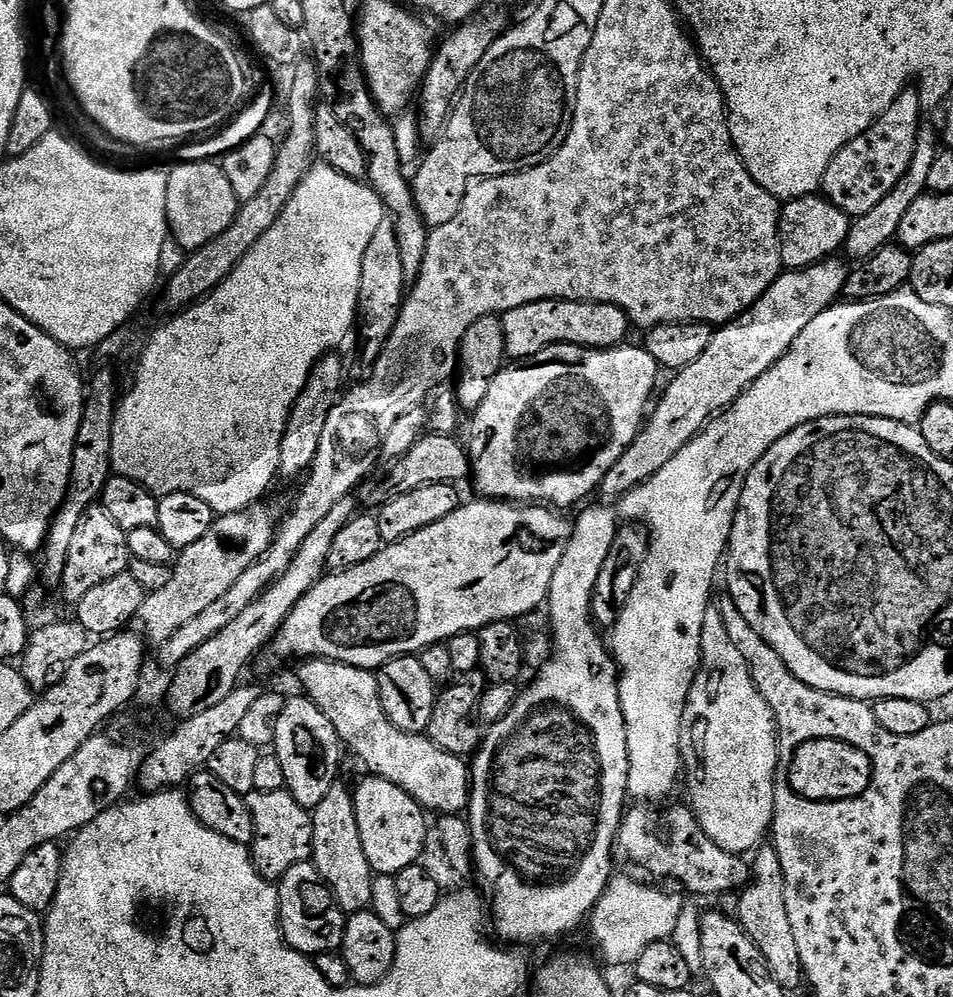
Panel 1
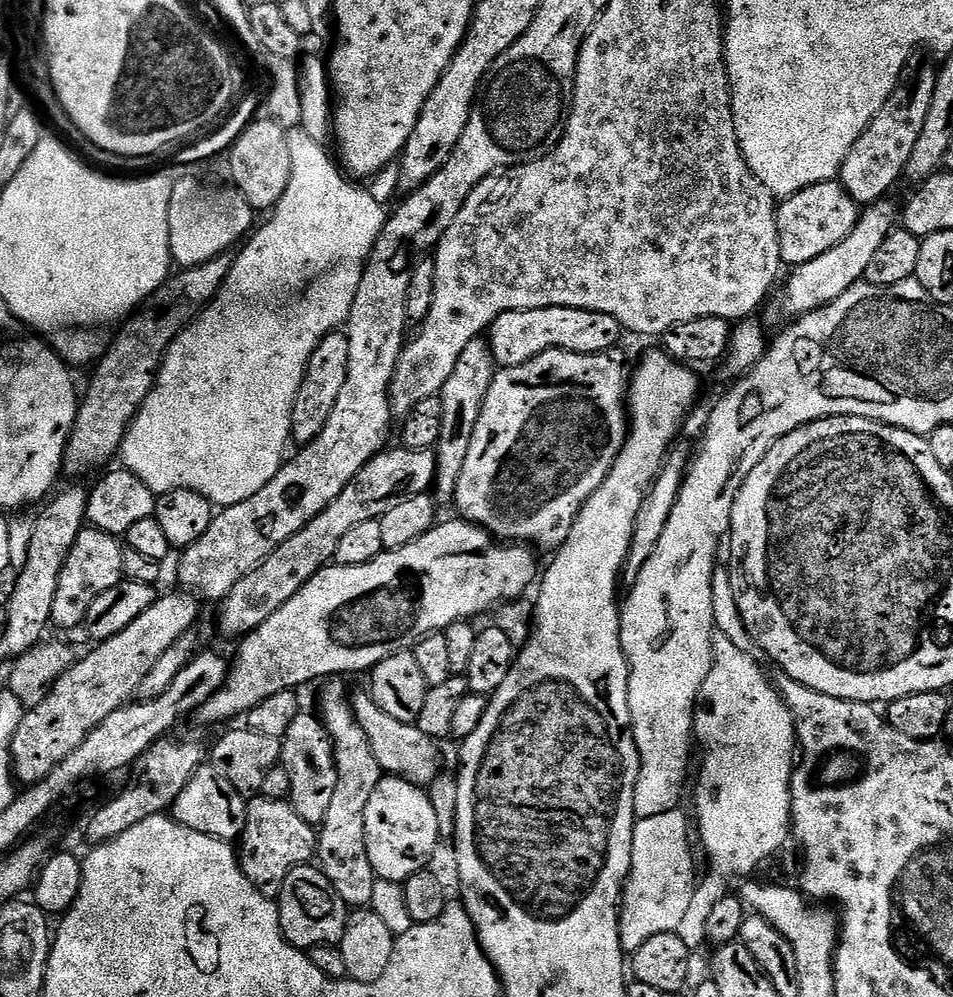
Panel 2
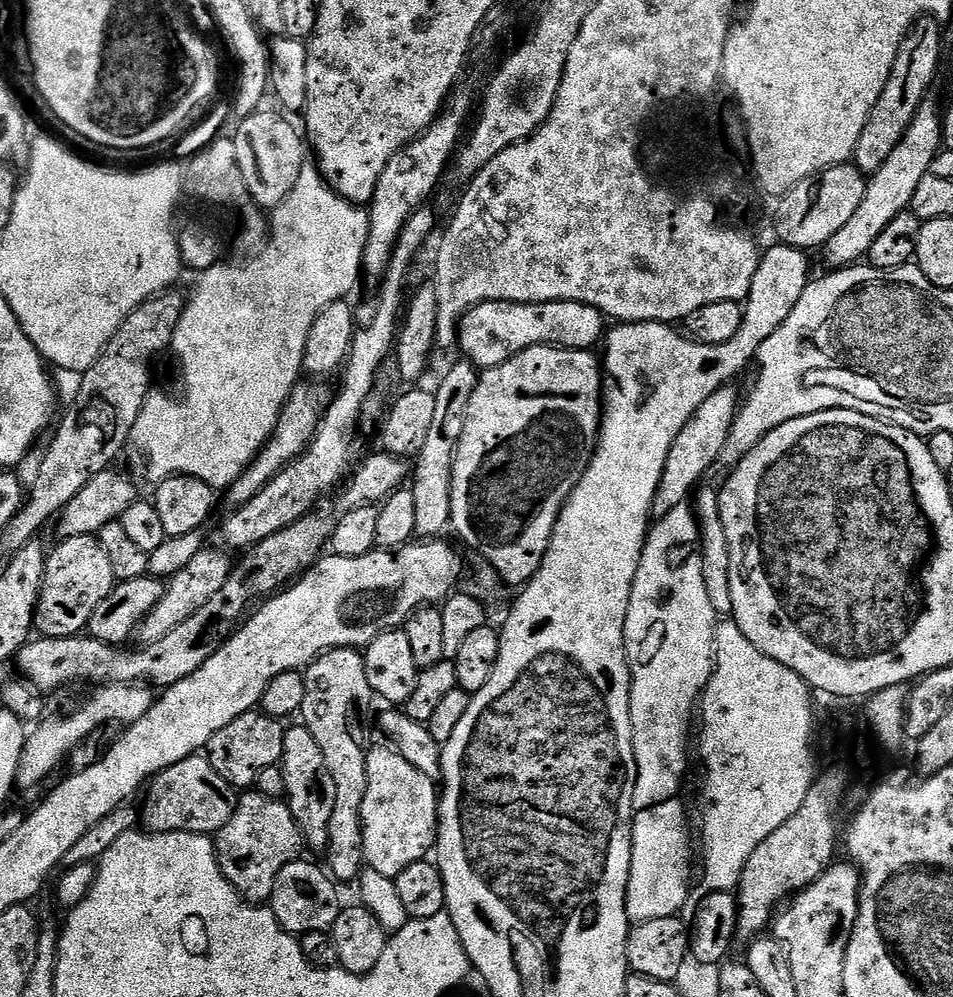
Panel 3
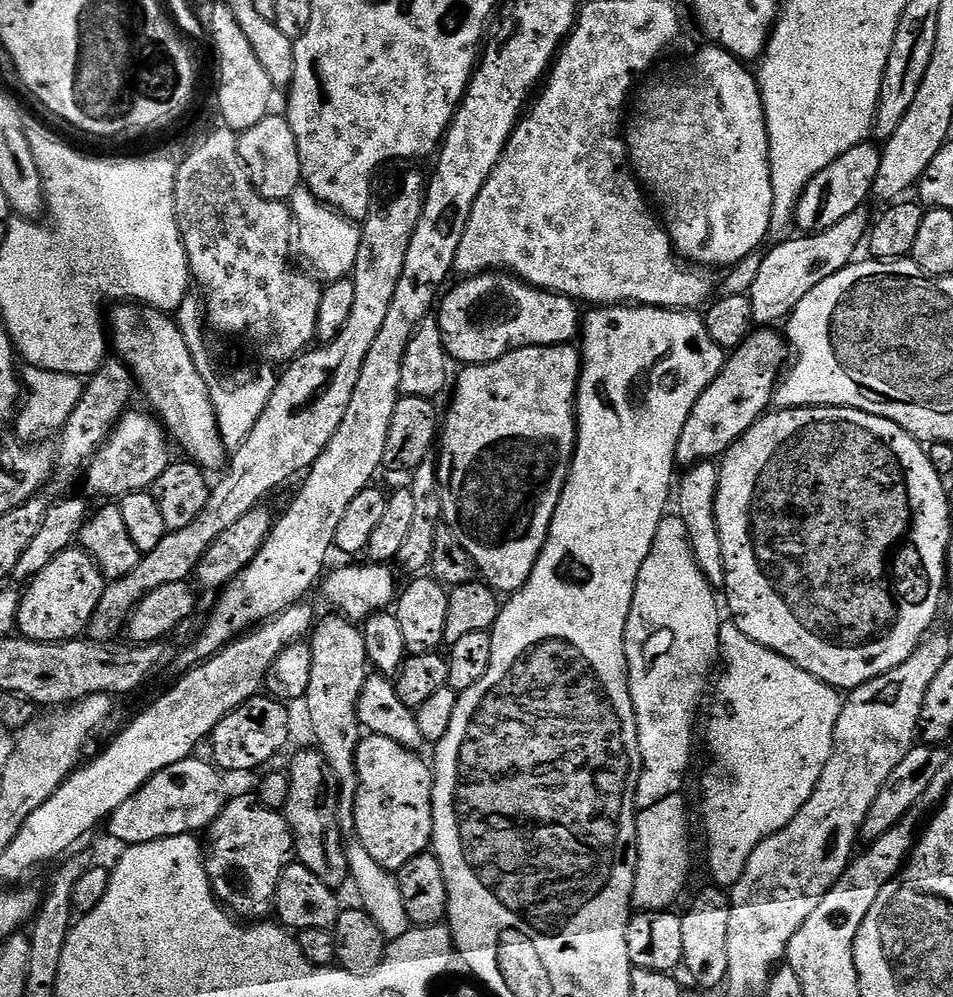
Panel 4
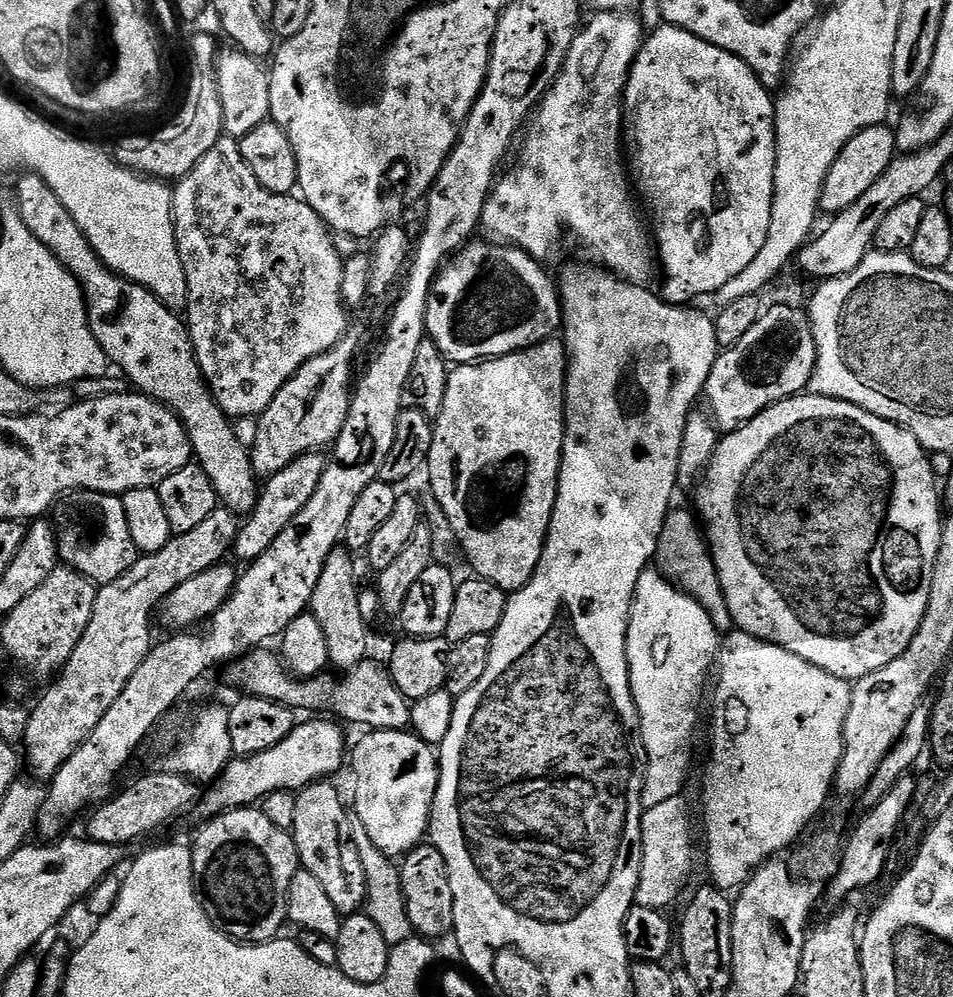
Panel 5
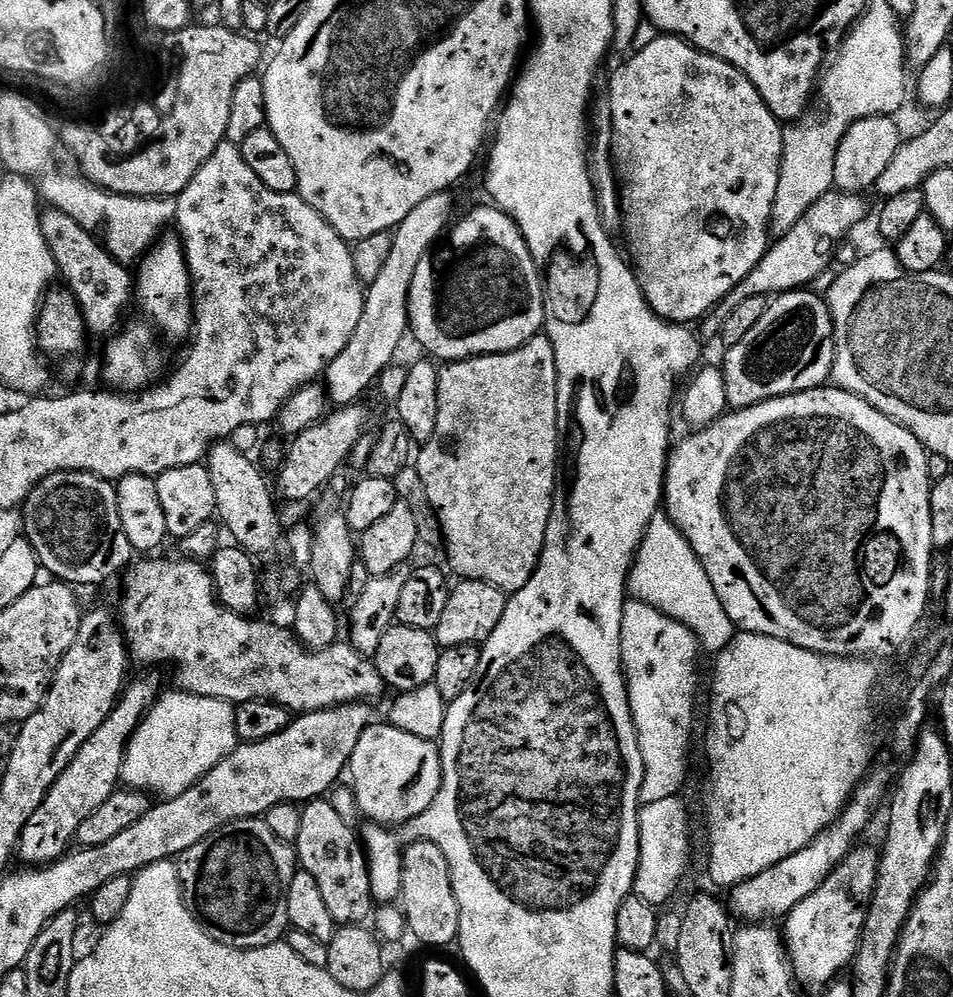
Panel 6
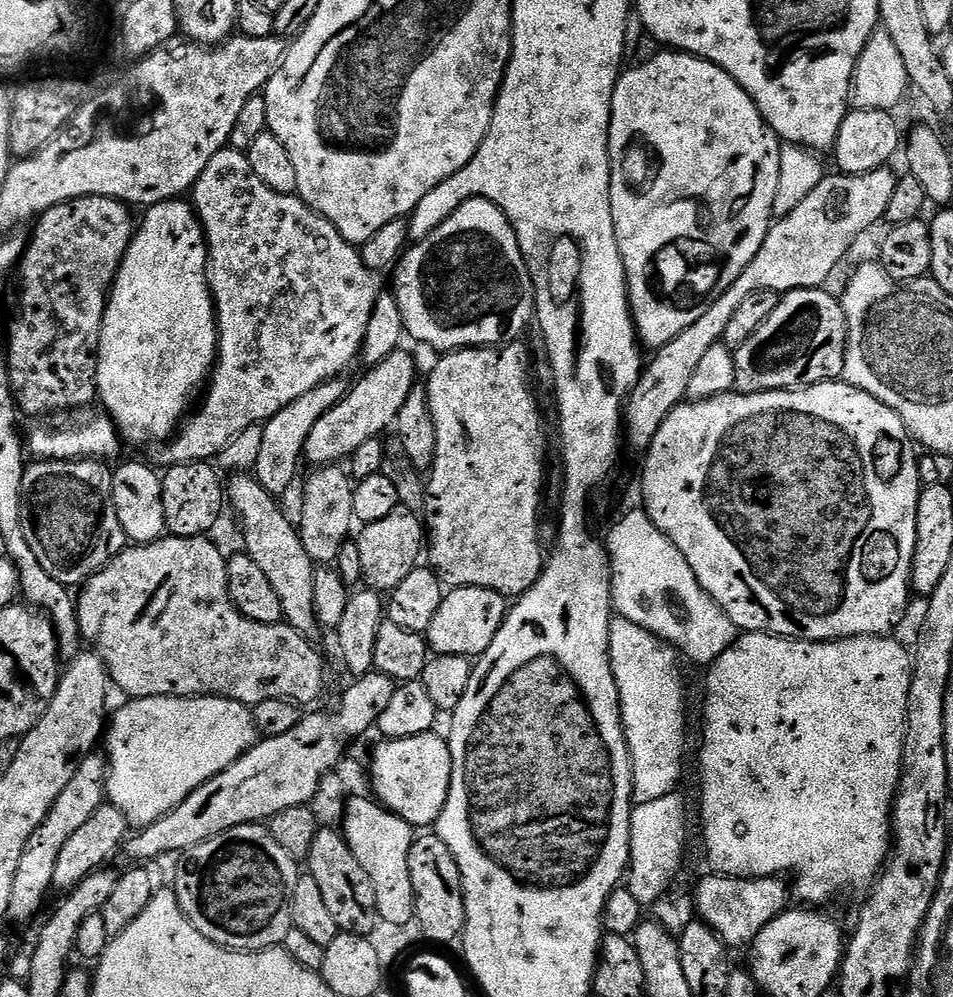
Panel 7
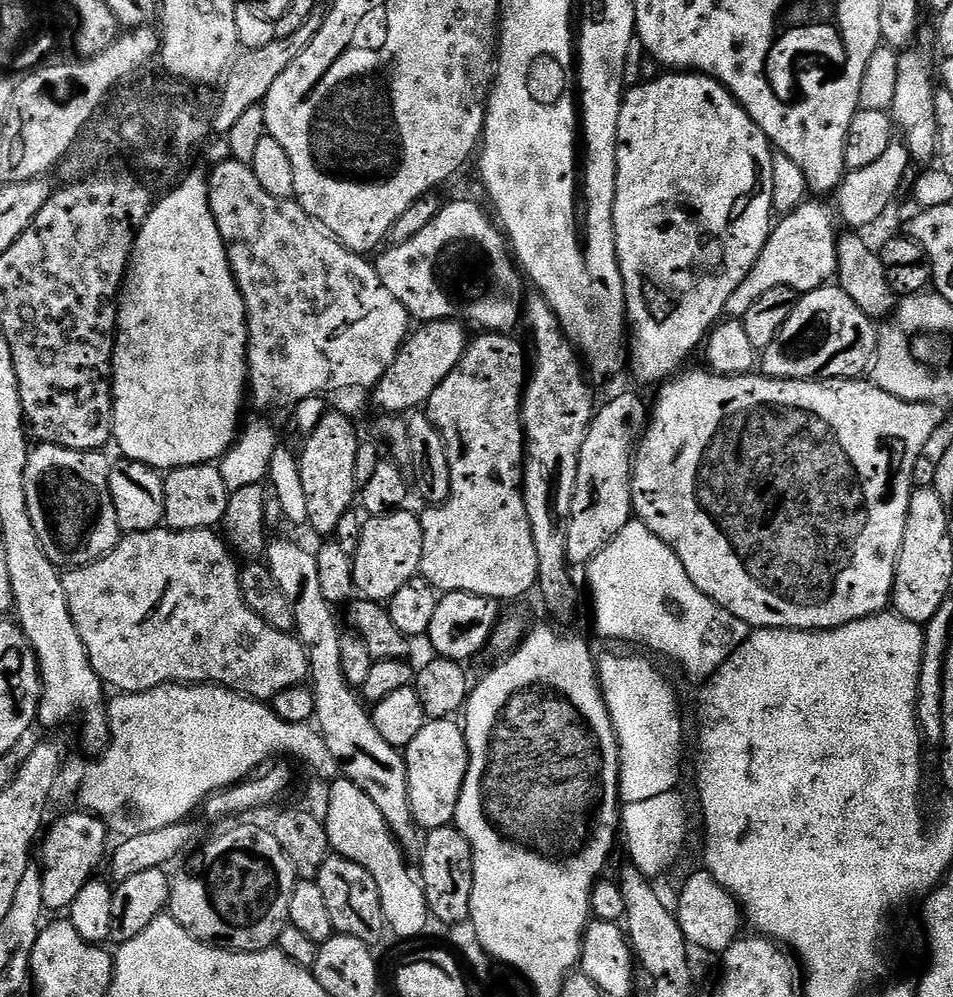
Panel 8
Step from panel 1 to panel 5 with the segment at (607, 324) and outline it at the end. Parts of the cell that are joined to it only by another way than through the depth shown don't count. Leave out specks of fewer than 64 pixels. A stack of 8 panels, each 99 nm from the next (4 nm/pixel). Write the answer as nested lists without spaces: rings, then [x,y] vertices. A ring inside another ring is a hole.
[[[476,238],[464,245],[454,257],[452,266],[440,269],[440,275],[432,283],[428,299],[440,313],[430,320],[430,338],[449,362],[479,362],[494,356],[520,352],[543,340],[555,337],[562,324],[560,293],[557,285],[543,272],[541,263],[527,256],[520,248]]]

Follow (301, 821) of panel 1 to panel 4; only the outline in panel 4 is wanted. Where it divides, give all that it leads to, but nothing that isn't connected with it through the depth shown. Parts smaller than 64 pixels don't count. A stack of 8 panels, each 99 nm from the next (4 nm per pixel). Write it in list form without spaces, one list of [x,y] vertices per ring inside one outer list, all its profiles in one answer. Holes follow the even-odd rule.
[[[240,796],[237,800],[229,799],[224,805],[222,814],[220,815],[212,827],[207,829],[206,837],[208,836],[208,844],[206,840],[206,851],[204,852],[204,869],[208,875],[208,881],[212,887],[212,892],[215,894],[217,900],[224,905],[225,909],[233,917],[239,918],[244,922],[264,922],[273,915],[276,907],[276,891],[278,890],[278,884],[282,878],[282,874],[288,868],[288,865],[293,863],[294,860],[294,845],[292,842],[292,829],[289,828],[287,820],[284,819],[283,815],[277,809],[267,808],[264,804],[261,804],[259,799],[253,798],[252,800],[248,796]]]

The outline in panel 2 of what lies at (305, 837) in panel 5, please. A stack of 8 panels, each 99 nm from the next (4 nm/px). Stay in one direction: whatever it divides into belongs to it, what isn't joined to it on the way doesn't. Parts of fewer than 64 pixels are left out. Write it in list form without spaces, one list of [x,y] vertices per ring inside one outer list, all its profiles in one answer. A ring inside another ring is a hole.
[[[301,711],[290,722],[290,730],[282,738],[280,758],[286,774],[290,774],[290,803],[302,818],[313,826],[319,826],[324,821],[330,797],[334,794],[334,786],[338,782],[332,739],[324,728],[324,721],[319,715]]]

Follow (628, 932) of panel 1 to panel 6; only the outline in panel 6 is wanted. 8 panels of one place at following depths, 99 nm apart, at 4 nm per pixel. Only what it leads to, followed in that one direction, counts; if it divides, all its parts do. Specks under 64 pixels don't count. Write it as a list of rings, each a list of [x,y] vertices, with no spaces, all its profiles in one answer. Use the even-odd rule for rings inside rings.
[[[672,796],[643,805],[640,812],[640,862],[633,893],[645,898],[646,902],[664,906],[686,870],[690,848],[692,841],[685,833],[685,813]]]

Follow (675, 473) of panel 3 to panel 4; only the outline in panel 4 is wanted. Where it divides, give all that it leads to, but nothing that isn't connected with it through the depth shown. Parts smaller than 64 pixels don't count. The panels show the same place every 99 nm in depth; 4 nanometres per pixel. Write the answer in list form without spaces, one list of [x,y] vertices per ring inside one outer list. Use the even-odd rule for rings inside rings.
[[[776,330],[753,331],[747,342],[725,359],[718,378],[714,378],[702,398],[698,398],[694,410],[690,410],[682,438],[678,438],[676,462],[681,469],[687,470],[702,460],[723,457],[773,407],[782,373],[790,360],[789,341],[781,333],[780,336]]]

